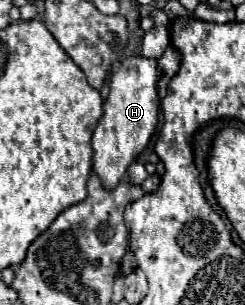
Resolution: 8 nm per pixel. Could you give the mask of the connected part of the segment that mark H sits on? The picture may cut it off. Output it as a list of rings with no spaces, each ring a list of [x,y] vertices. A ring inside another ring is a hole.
[[[128,57],[110,77],[110,95],[104,101],[104,115],[92,133],[92,169],[104,189],[114,189],[124,179],[128,165],[146,149],[156,131],[160,107],[156,95],[158,75],[156,59]]]

